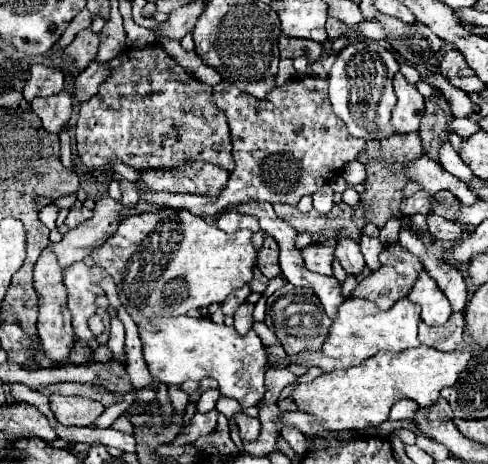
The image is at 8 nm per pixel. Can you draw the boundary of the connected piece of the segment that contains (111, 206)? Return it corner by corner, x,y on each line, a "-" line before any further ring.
102,196
96,200
94,216
80,224
74,230
68,230
60,242
50,242
48,248
52,248
52,254
60,260
60,266
66,268
74,262
84,260
92,254
96,246
100,246
108,236
114,234
118,226
122,204
112,200
110,196

